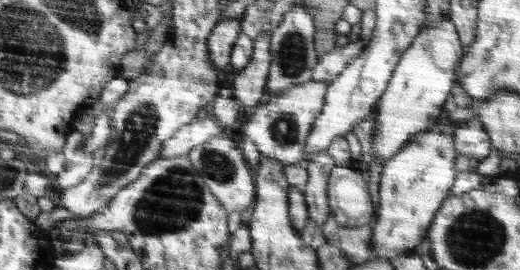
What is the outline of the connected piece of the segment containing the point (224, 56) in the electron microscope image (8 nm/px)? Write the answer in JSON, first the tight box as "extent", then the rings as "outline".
{"extent":[208,18,241,70],"outline":[[[235,18],[221,20],[208,37],[210,60],[215,69],[223,70],[230,64],[230,57],[237,36],[240,34],[241,22]]]}

